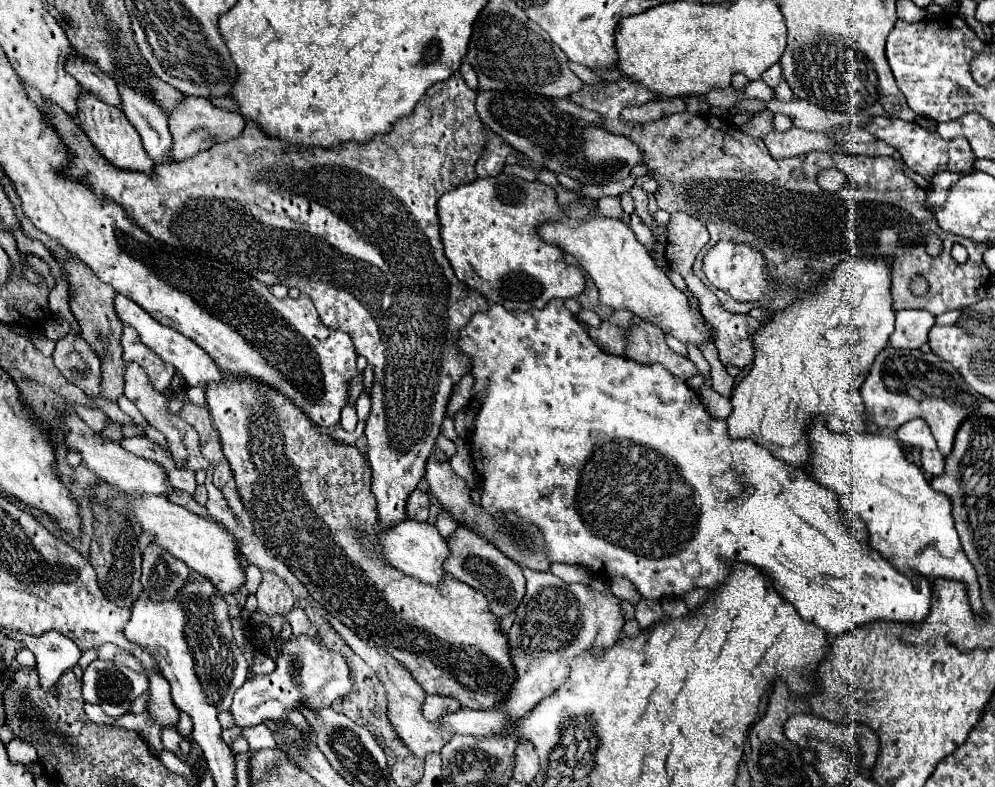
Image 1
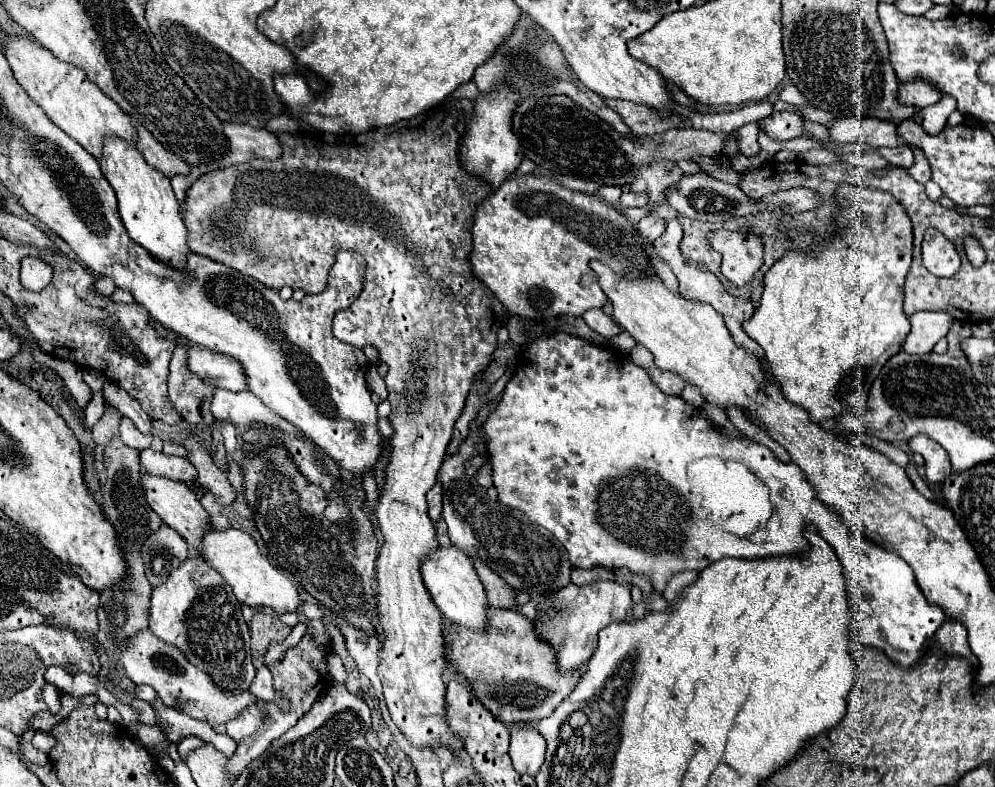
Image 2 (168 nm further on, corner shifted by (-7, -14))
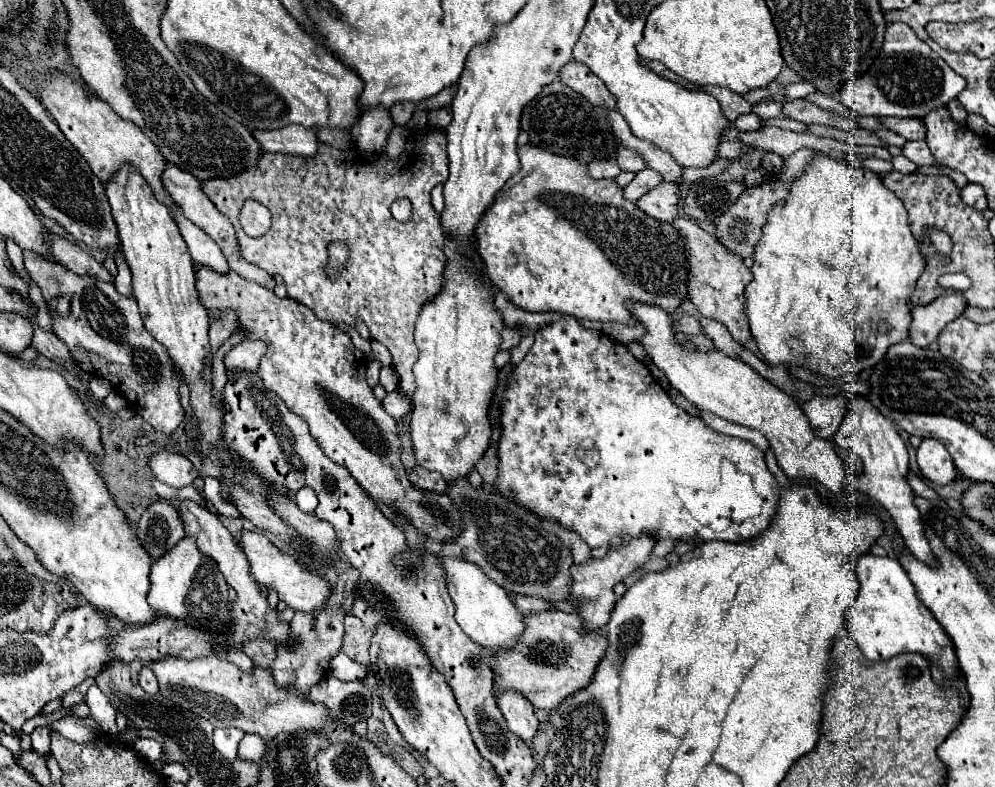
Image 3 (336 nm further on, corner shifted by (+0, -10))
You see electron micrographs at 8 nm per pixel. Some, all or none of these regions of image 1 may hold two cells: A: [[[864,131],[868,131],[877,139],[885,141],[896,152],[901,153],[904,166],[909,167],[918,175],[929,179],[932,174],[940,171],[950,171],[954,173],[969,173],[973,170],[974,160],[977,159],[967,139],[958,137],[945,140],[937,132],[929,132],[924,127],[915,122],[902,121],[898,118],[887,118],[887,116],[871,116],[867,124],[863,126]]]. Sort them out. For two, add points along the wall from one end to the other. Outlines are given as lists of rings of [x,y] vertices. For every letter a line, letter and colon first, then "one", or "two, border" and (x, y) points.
A: one

